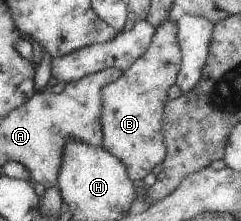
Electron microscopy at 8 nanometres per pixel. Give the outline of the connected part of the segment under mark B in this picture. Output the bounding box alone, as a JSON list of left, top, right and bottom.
[100,19,181,183]

